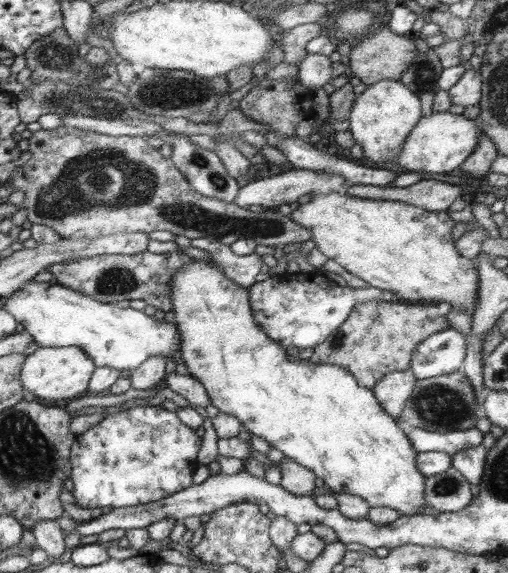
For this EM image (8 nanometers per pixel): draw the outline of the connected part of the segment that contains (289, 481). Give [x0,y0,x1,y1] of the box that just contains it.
[277,456,317,496]

